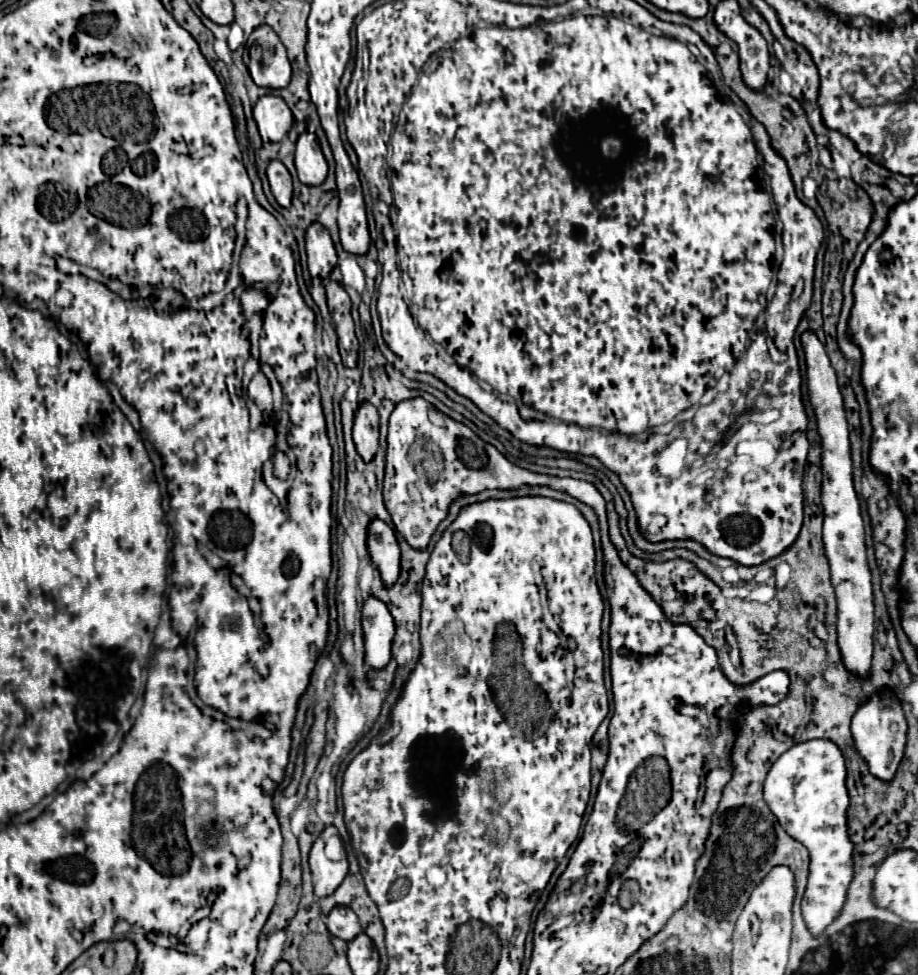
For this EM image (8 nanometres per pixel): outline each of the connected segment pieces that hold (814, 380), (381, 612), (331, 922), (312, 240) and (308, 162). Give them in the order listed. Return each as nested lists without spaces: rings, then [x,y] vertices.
[[[805,332],[801,336],[805,358],[807,358],[807,386],[809,400],[817,416],[817,428],[821,434],[821,466],[823,466],[823,488],[821,488],[821,504],[825,512],[823,522],[823,544],[825,556],[831,566],[831,582],[837,594],[837,634],[839,648],[847,670],[857,676],[867,676],[871,666],[871,654],[874,643],[874,597],[871,590],[871,572],[867,566],[867,550],[865,550],[865,530],[863,518],[859,510],[859,498],[853,488],[853,464],[851,464],[851,444],[849,444],[849,426],[843,408],[843,396],[837,386],[835,370],[829,362],[825,346],[817,340],[813,332]]]
[[[369,596],[361,610],[363,636],[365,636],[365,664],[381,670],[391,660],[391,642],[395,624],[389,608],[375,596]]]
[[[347,906],[333,908],[329,912],[329,916],[325,918],[325,924],[333,936],[337,936],[345,942],[351,942],[355,936],[361,934],[361,924],[359,924],[357,914]]]
[[[313,222],[307,228],[307,264],[309,264],[309,274],[313,278],[329,278],[331,270],[337,264],[337,252],[333,246],[333,240],[329,232]]]
[[[303,132],[297,140],[295,166],[297,166],[299,180],[307,186],[319,186],[327,178],[329,166],[327,166],[327,160],[325,160],[323,152],[321,152],[321,146],[307,132]]]

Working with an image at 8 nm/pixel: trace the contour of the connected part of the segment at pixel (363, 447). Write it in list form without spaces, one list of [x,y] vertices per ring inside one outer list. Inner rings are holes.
[[[369,402],[361,404],[355,414],[353,440],[355,440],[359,456],[365,462],[371,462],[379,450],[379,414],[375,406]]]

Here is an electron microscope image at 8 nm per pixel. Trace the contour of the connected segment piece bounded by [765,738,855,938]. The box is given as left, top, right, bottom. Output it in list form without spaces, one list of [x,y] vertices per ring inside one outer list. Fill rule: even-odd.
[[[825,738],[795,744],[769,770],[765,780],[765,802],[789,836],[809,850],[809,880],[801,900],[803,920],[819,938],[841,914],[853,880],[853,844],[847,828],[847,768],[841,748]]]

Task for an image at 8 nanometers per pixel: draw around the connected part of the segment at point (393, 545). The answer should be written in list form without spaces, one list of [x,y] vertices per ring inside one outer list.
[[[373,520],[369,524],[369,554],[373,564],[377,566],[383,584],[389,588],[391,584],[395,584],[395,580],[399,578],[399,558],[401,558],[401,550],[395,538],[395,532],[389,524],[385,524],[383,520]]]

